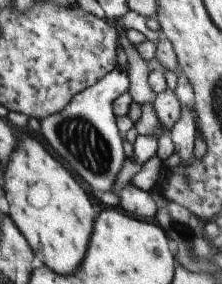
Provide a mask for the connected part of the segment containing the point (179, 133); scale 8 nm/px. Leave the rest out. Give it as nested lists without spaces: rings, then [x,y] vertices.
[[[183,107],[181,119],[175,123],[173,131],[170,131],[175,151],[181,155],[181,161],[185,165],[191,165],[195,159],[193,149],[195,149],[195,139],[197,139],[197,119],[191,108]]]

